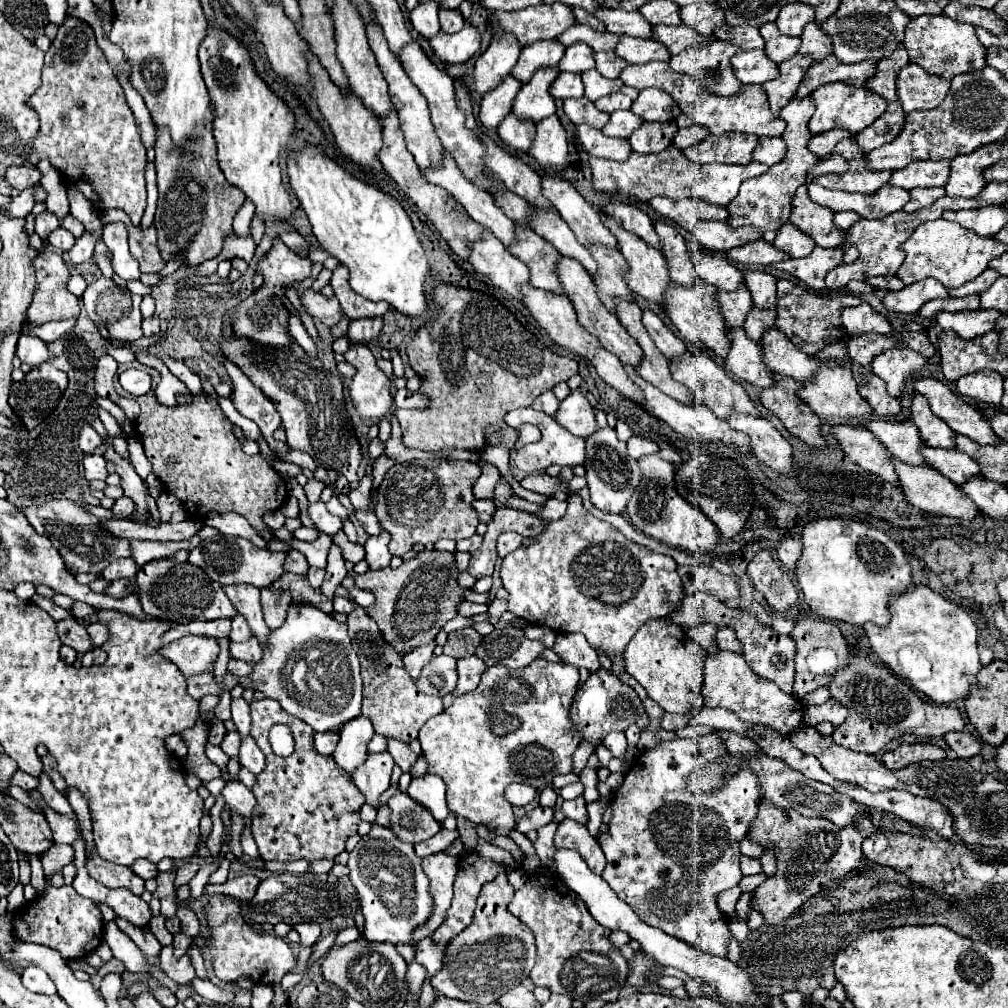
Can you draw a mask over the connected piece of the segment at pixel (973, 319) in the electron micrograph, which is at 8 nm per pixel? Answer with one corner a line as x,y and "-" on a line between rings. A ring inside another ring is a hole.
977,309
977,311
959,311
959,313
947,313
947,311
939,311
937,313
937,325
945,331
953,329
959,337
963,339
973,339
977,335
985,335
993,329
997,329
997,319
999,319
999,311
985,311
985,309

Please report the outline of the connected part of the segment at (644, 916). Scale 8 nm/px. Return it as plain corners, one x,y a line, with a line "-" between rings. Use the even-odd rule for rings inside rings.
717,735
663,741
661,747
639,753
637,761
625,773
627,781
623,781
613,797
615,815
607,825
607,831
599,837
599,845
607,857
607,867
601,877
629,907
633,907
639,919
717,957
727,957
731,937
727,917
717,909
717,895
735,887
743,877
739,869
739,843
757,815
757,801
761,795
757,773
751,767
741,765
723,767
721,777
725,785
711,795
693,795
689,791
689,775
695,773
695,769
707,769
721,761
723,755
729,755
729,751

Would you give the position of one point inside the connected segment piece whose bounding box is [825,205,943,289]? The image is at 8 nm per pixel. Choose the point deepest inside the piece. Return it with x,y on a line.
878,241

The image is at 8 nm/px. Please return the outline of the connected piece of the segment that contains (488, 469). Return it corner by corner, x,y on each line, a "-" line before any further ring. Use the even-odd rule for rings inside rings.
481,461
481,465
483,465
483,475
475,481
473,495
475,495
475,499
493,499
495,485
497,485
501,475
499,475
497,467
493,467
485,461

